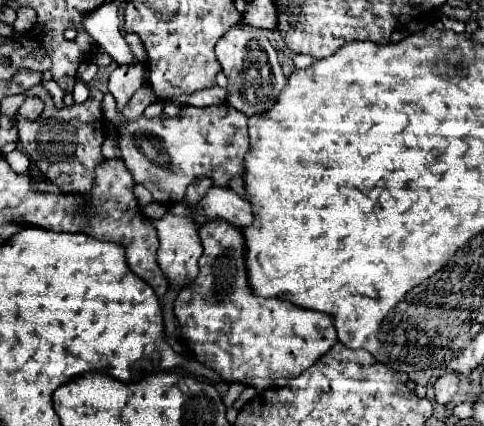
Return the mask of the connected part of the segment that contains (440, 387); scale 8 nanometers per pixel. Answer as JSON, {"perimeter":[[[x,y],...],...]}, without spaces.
{"perimeter":[[[444,373],[442,377],[436,379],[434,383],[434,391],[436,391],[436,403],[440,405],[448,405],[452,401],[452,397],[456,395],[458,391],[458,383],[460,383],[460,377],[458,373]]]}

